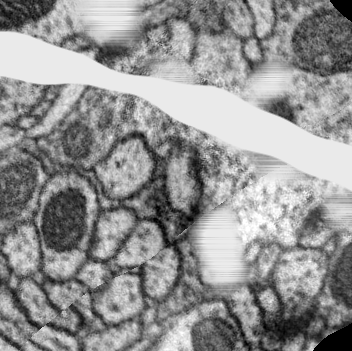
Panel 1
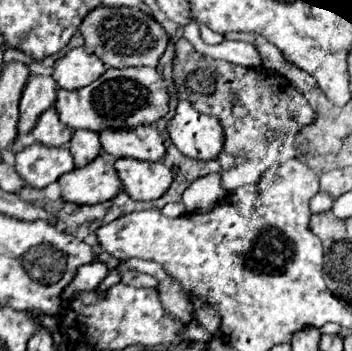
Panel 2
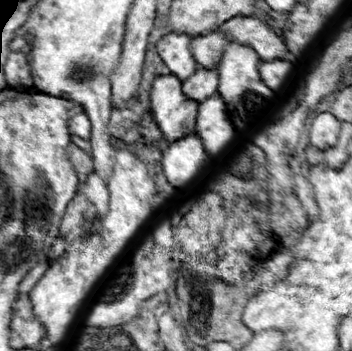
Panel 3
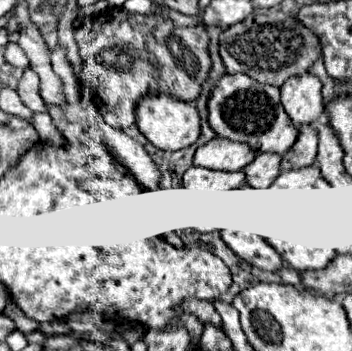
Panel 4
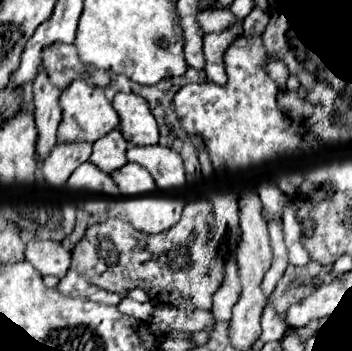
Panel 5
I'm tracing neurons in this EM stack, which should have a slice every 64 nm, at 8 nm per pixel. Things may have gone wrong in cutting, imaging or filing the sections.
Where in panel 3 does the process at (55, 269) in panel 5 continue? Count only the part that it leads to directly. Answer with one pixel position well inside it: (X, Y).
(324, 131)

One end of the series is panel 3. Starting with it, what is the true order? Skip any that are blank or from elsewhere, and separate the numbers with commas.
3, 2, 1, 4, 5

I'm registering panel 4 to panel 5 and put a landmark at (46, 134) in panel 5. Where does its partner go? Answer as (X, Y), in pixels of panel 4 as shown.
(328, 159)

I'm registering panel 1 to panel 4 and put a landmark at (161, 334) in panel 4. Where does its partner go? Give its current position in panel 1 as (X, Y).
(303, 261)

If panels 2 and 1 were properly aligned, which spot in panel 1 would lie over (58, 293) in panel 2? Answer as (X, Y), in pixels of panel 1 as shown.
(247, 337)

